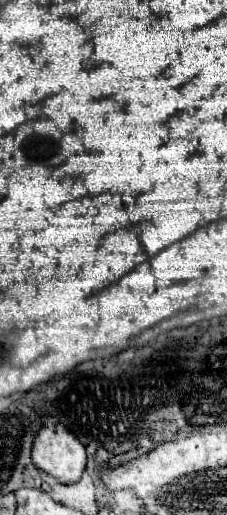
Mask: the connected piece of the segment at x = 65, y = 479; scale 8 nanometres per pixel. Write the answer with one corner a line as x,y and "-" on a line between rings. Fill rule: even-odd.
47,418
33,444
33,464
61,484
73,484
87,466
83,444
55,418

